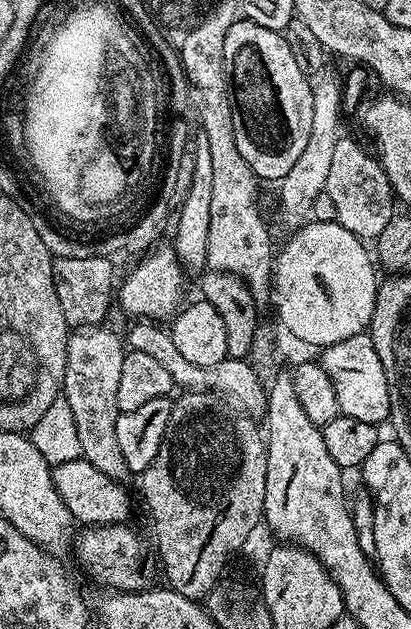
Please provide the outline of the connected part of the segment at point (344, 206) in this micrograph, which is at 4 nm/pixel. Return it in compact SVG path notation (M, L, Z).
M338 139L324 191L331 202L335 202L336 223L351 230L351 234L355 234L363 242L376 241L377 236L383 234L383 226L387 226L387 222L395 214L393 187L389 184L387 174L381 169L380 159L370 156L355 141Z

